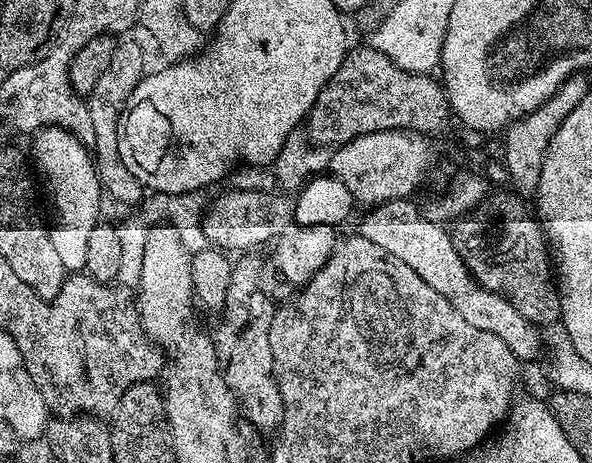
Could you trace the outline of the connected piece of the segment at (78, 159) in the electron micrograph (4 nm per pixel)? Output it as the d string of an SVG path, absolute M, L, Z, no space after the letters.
M47 126L33 133L34 160L38 168L46 172L46 188L50 191L50 200L54 203L54 212L58 215L58 225L49 229L52 247L64 262L67 273L78 274L84 269L84 258L88 247L88 238L94 227L100 222L98 211L104 201L104 189L98 179L95 157L91 149L66 128Z

